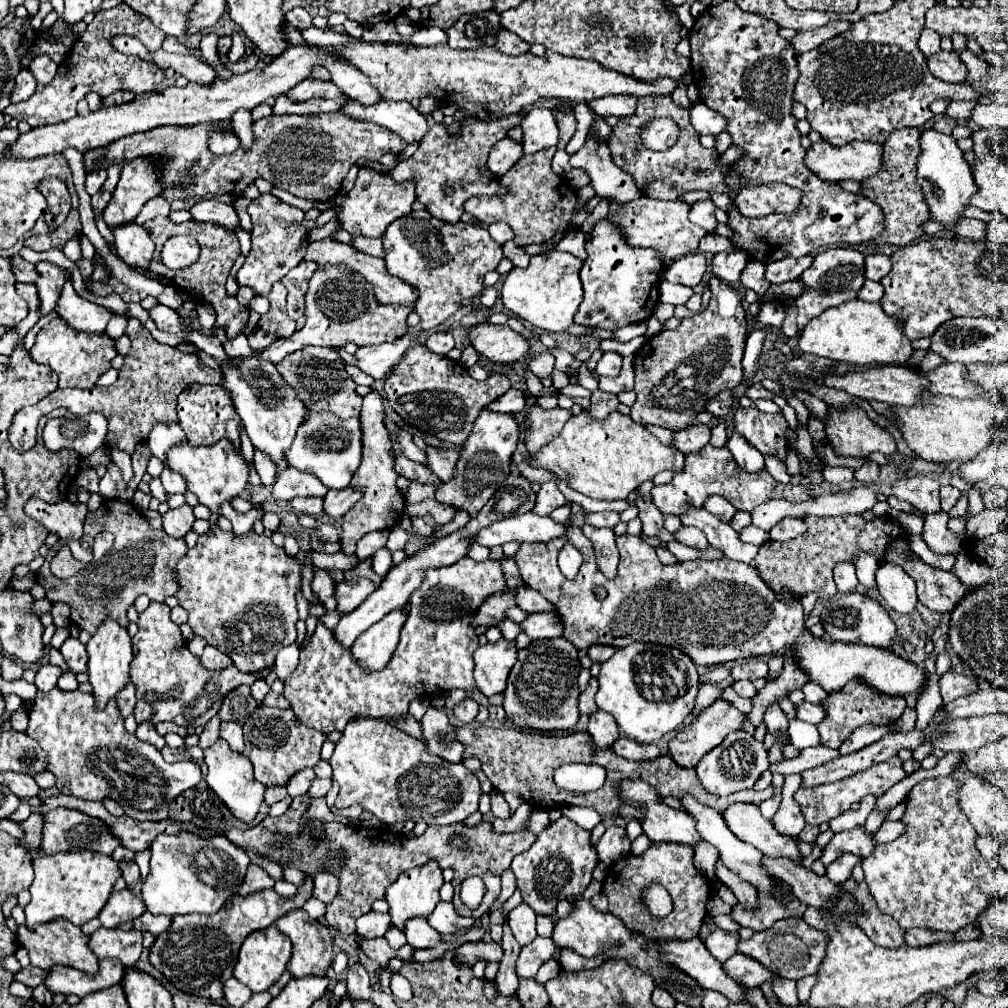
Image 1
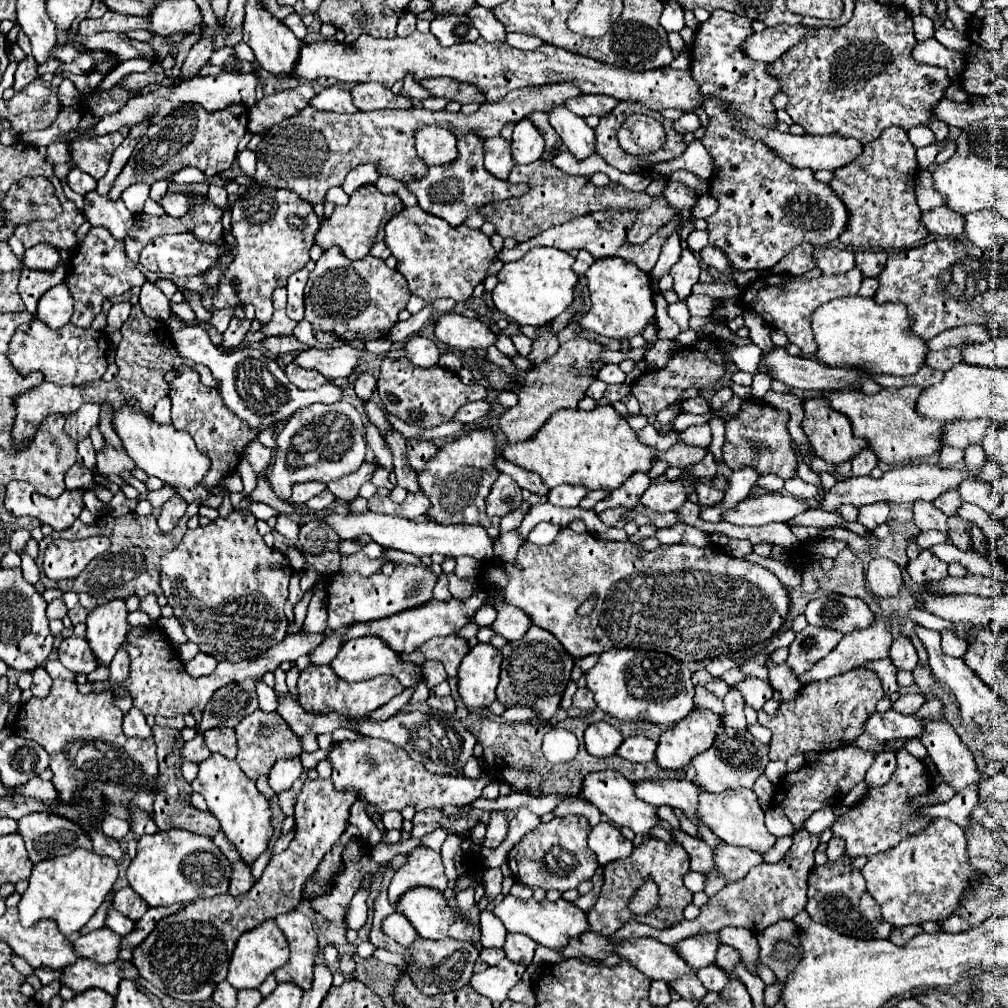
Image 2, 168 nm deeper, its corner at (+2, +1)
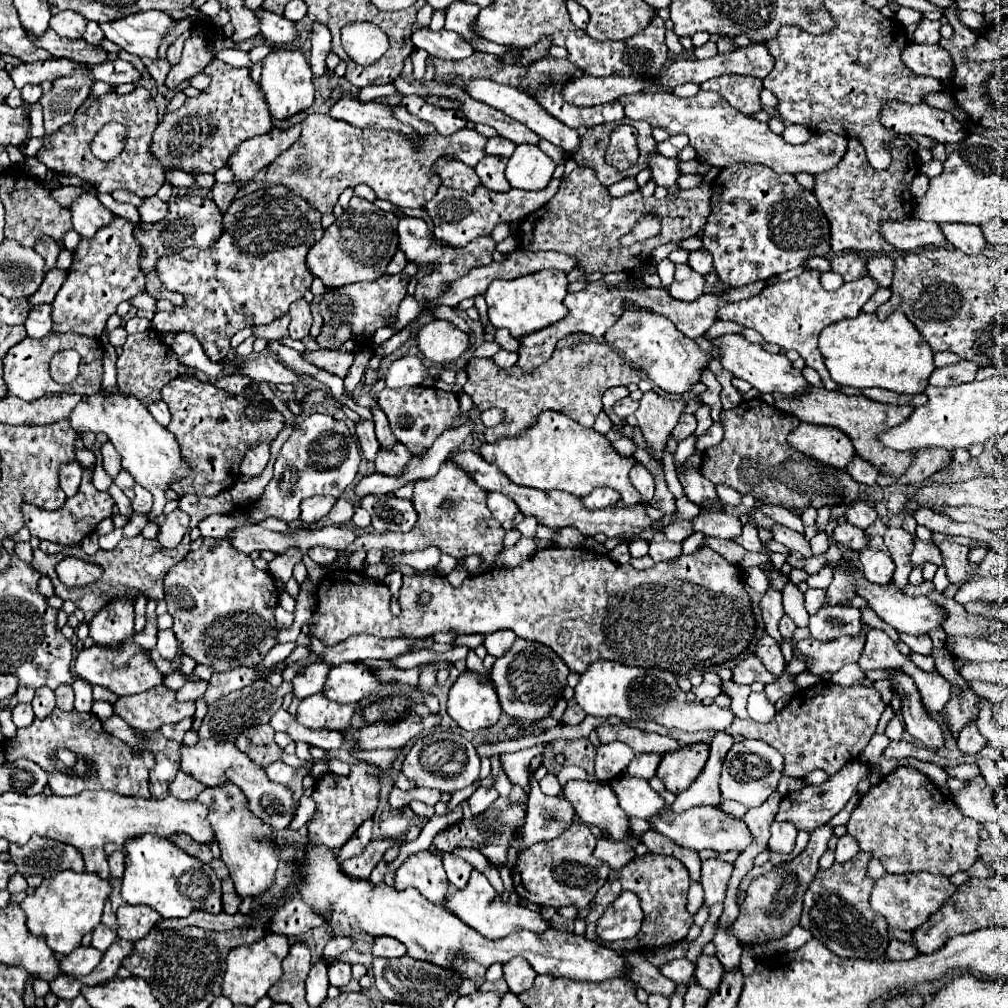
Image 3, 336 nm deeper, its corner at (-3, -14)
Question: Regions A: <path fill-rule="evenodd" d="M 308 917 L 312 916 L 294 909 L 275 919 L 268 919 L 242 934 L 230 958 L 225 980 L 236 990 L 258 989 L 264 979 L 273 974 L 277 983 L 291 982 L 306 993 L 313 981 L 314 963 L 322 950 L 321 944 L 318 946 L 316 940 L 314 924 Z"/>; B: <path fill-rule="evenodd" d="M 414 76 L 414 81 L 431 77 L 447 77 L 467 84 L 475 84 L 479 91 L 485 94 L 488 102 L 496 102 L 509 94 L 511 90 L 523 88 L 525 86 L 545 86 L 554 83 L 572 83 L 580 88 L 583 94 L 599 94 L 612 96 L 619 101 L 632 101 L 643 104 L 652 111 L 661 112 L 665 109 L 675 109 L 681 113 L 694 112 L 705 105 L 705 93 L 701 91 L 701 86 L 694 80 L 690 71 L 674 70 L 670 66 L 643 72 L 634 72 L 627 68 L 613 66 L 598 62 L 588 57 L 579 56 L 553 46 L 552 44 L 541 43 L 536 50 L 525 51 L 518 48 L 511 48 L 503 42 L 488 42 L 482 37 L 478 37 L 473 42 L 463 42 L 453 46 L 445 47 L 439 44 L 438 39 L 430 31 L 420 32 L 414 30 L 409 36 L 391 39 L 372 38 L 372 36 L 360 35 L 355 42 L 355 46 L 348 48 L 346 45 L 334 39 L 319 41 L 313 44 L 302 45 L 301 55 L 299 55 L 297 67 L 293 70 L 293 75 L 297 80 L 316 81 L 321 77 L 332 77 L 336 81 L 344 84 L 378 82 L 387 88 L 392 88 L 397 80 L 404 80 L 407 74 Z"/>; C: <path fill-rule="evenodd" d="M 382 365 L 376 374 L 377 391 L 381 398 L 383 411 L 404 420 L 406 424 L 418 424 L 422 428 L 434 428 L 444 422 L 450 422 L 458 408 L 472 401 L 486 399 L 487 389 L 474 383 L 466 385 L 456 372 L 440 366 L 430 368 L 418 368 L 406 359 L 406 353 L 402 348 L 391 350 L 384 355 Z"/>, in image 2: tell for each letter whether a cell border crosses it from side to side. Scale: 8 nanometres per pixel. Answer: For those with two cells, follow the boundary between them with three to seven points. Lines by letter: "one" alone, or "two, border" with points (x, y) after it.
A: two, border (275, 919), (276, 924), (283, 931), (288, 944), (288, 958), (273, 973)
B: one
C: one

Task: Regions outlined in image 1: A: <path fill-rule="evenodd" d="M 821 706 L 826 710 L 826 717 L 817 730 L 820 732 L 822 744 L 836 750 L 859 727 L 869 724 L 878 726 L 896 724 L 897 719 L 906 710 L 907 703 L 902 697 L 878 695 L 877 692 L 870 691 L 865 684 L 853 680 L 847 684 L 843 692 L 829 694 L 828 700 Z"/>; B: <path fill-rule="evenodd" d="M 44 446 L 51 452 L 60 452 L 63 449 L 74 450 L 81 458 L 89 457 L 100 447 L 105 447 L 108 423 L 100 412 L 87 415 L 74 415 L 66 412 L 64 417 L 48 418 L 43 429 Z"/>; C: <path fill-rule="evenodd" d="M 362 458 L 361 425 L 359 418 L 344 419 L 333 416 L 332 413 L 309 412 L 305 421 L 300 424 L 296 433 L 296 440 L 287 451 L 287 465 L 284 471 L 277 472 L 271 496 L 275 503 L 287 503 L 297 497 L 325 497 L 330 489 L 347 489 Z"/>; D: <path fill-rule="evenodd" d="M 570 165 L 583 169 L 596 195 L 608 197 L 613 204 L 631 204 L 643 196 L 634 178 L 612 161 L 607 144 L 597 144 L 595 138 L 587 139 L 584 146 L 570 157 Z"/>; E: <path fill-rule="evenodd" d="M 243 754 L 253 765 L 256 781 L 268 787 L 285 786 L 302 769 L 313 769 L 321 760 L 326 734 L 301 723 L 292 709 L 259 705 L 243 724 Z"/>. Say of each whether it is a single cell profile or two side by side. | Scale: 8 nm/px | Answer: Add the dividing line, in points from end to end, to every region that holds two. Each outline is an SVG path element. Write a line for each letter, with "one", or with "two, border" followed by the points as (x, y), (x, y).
A: one
B: one
C: two, border (289, 466), (306, 470), (317, 476), (329, 489)
D: one
E: one

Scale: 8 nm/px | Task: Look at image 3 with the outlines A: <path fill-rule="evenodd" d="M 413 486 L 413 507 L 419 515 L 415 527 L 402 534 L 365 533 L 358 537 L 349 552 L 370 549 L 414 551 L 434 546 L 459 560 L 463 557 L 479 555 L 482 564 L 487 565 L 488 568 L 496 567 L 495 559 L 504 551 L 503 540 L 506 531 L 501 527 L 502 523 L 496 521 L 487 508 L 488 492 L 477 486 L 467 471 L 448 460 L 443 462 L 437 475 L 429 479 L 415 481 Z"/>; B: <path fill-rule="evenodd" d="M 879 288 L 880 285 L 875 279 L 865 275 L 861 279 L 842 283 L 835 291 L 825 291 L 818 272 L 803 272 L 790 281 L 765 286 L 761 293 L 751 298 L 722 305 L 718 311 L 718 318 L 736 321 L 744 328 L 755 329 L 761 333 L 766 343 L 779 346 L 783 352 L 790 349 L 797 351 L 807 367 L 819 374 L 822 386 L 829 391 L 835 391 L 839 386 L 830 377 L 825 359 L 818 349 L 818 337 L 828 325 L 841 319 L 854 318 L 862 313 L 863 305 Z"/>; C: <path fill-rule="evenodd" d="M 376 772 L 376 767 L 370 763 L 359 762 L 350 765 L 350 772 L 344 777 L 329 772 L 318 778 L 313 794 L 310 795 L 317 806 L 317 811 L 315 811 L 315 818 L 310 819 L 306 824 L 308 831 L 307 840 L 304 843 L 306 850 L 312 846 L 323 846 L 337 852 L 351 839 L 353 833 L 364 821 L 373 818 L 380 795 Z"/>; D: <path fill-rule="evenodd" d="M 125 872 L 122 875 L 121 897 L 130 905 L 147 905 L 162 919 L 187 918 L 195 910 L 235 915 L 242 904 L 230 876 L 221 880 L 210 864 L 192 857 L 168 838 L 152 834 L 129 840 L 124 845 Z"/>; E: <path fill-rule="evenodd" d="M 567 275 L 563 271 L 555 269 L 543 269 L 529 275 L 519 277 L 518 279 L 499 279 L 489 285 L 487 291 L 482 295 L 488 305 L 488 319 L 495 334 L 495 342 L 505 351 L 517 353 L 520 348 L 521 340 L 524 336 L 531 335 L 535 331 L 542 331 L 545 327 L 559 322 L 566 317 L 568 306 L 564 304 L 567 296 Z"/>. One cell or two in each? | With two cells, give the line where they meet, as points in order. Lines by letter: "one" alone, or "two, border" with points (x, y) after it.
A: one
B: one
C: one
D: two, border (222, 880), (221, 902), (223, 911)
E: two, border (493, 329), (507, 329), (520, 340)

